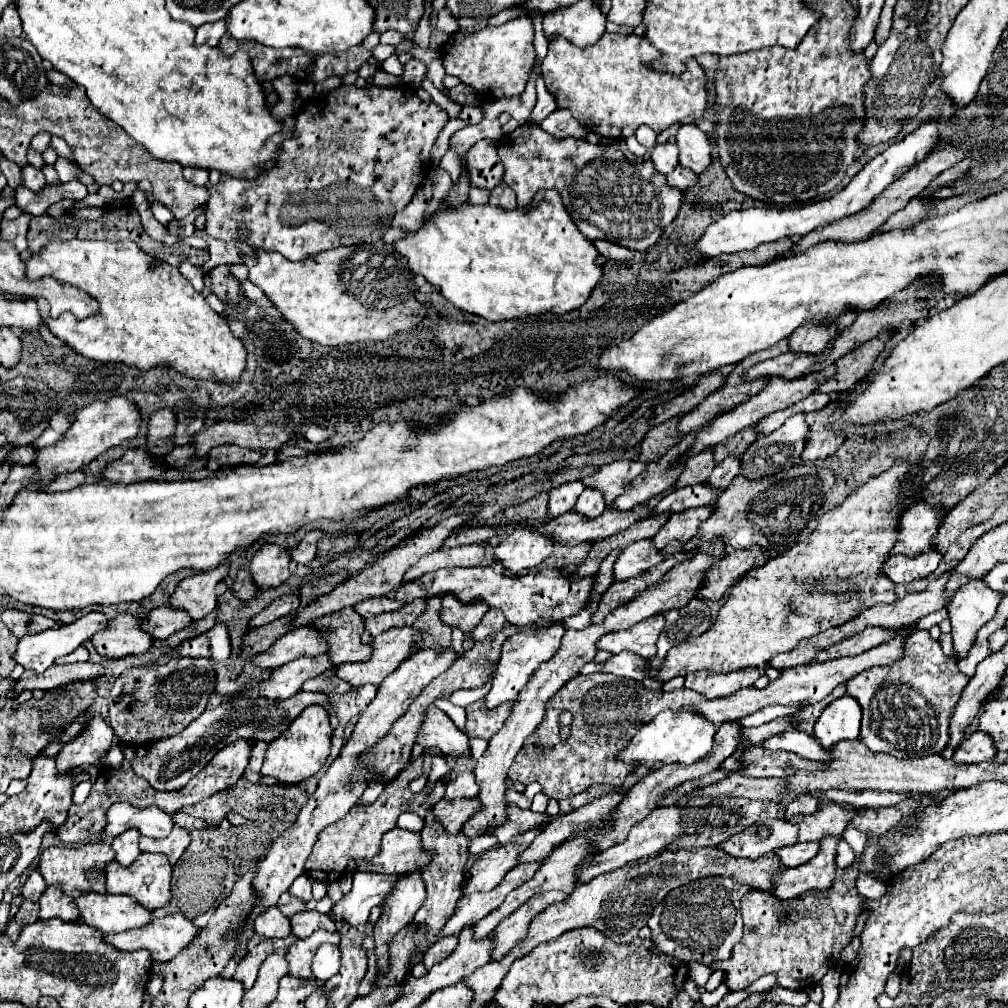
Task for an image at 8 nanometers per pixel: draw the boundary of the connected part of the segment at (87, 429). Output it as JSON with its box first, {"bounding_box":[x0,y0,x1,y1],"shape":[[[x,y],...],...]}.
{"bounding_box":[35,394,141,484],"shape":[[[117,394],[113,398],[107,400],[95,400],[89,406],[85,406],[83,410],[75,412],[75,422],[73,426],[65,432],[63,440],[41,448],[39,456],[35,458],[35,466],[41,472],[41,484],[49,484],[51,474],[61,474],[61,472],[73,472],[79,470],[83,466],[87,466],[91,460],[95,460],[97,456],[101,456],[103,452],[107,452],[113,446],[119,446],[121,442],[127,442],[131,438],[135,438],[141,430],[141,410],[137,404],[133,404],[131,400],[127,400],[125,396]]]}

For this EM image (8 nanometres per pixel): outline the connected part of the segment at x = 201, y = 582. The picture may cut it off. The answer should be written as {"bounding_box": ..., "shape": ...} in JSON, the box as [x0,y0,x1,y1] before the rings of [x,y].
{"bounding_box":[169,564,231,620],"shape":[[[225,564],[225,568],[197,572],[197,574],[183,578],[179,582],[177,590],[173,592],[169,604],[173,608],[187,610],[193,620],[207,616],[217,604],[215,586],[229,574],[229,570],[231,570],[229,564]]]}

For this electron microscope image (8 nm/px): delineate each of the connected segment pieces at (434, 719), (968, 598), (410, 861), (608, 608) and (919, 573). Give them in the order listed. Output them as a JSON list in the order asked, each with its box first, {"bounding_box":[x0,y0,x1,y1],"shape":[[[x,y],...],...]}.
[{"bounding_box":[417,708,471,758],"shape":[[[429,708],[425,724],[421,724],[417,744],[423,748],[439,748],[443,754],[453,758],[471,758],[469,738],[439,708]]]},{"bounding_box":[947,578,1003,658],"shape":[[[975,578],[975,580],[969,580],[969,582],[963,584],[961,588],[957,588],[953,600],[951,600],[949,606],[947,606],[947,610],[949,610],[949,620],[951,620],[951,626],[953,626],[951,634],[953,634],[955,658],[967,656],[969,648],[971,648],[973,642],[975,642],[977,630],[979,630],[985,622],[989,622],[989,620],[993,618],[993,614],[995,614],[999,602],[1001,602],[1001,598],[1003,598],[1001,592],[989,588],[989,584],[987,584],[985,580],[977,580],[977,578]]]},{"bounding_box":[355,828,429,874],"shape":[[[393,828],[385,832],[381,840],[381,852],[375,854],[371,860],[359,860],[355,870],[401,874],[401,872],[413,872],[427,862],[429,862],[429,852],[423,850],[421,834]]]},{"bounding_box":[591,552,691,624],"shape":[[[679,552],[675,556],[665,558],[661,564],[649,568],[649,572],[645,572],[645,574],[641,574],[637,578],[629,578],[629,580],[611,584],[605,590],[605,594],[601,596],[601,602],[599,602],[597,610],[593,612],[593,616],[591,616],[591,624],[601,624],[609,612],[613,612],[619,606],[631,602],[635,596],[639,596],[641,592],[645,592],[647,588],[651,588],[653,584],[657,584],[665,572],[669,572],[677,562],[681,562],[681,560],[689,558],[689,556],[691,556],[689,552]]]},{"bounding_box":[885,550,943,584],"shape":[[[929,550],[929,552],[921,552],[913,558],[897,554],[897,556],[889,556],[889,560],[885,562],[885,574],[895,582],[895,584],[907,584],[913,582],[917,578],[929,576],[937,564],[941,562],[943,554],[939,550]]]}]

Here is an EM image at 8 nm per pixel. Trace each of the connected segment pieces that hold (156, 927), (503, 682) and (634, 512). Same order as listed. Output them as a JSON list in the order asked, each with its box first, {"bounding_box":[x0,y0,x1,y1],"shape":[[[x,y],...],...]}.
[{"bounding_box":[103,914,199,962],"shape":[[[183,914],[165,916],[159,920],[151,920],[149,924],[125,930],[119,934],[103,934],[103,940],[115,946],[121,952],[133,952],[137,948],[145,948],[151,954],[153,962],[173,960],[199,932]]]},{"bounding_box":[485,622,565,708],"shape":[[[561,622],[545,626],[545,628],[529,628],[525,632],[517,632],[513,636],[509,636],[509,640],[505,640],[503,644],[503,652],[501,652],[501,660],[497,664],[495,670],[495,678],[491,684],[489,694],[485,696],[487,708],[495,708],[501,702],[507,700],[515,700],[517,694],[525,688],[525,684],[529,682],[529,678],[539,670],[539,666],[547,660],[551,660],[561,644],[561,638],[565,634],[565,626]]]},{"bounding_box":[539,484,677,542],"shape":[[[673,484],[669,490],[665,490],[663,494],[659,496],[653,496],[649,502],[645,504],[637,504],[635,508],[631,510],[617,510],[613,508],[611,504],[597,516],[597,518],[585,518],[583,514],[575,512],[575,510],[569,510],[565,512],[563,516],[551,520],[549,524],[545,524],[543,528],[539,528],[539,532],[551,536],[553,540],[559,540],[559,542],[585,542],[585,540],[601,540],[601,538],[607,538],[607,536],[613,536],[613,534],[619,534],[621,530],[625,530],[627,526],[631,526],[633,522],[637,520],[643,520],[647,518],[657,502],[669,494],[669,492],[675,492],[677,486]]]}]

